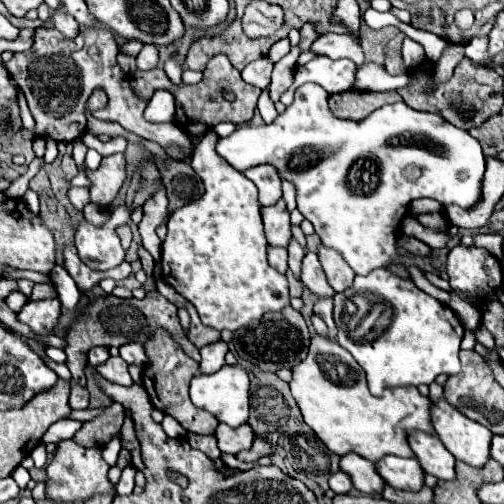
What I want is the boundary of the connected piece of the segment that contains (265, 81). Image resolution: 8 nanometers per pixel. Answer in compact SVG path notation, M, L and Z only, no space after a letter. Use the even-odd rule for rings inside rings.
M268 58L250 62L240 74L244 78L244 82L256 86L256 88L266 88L270 84L270 76L272 76L272 62Z

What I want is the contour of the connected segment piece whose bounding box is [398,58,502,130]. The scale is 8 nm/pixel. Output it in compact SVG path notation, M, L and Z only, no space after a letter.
M464 58L456 70L454 76L448 82L432 82L432 72L422 74L414 84L400 88L398 94L404 98L404 102L414 108L414 110L424 110L424 112L434 112L434 106L438 114L448 120L450 124L462 128L462 130L472 130L484 124L490 116L500 112L500 100L502 100L502 78L496 70L488 70L482 66L472 64L470 58Z

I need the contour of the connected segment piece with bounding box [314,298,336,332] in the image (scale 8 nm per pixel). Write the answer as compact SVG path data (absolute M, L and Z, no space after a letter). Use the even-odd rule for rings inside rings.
M330 298L318 300L318 302L314 304L314 314L318 314L318 316L326 322L326 326L328 326L332 332L336 330L334 320L332 320L332 300L330 300Z

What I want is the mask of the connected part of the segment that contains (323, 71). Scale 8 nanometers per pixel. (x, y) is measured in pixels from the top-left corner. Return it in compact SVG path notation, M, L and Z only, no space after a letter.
M316 56L308 64L296 68L294 84L290 86L288 92L282 94L280 102L290 106L296 88L300 88L306 82L314 82L322 86L328 94L346 92L354 84L354 72L356 72L356 64L352 60L330 60L328 56Z

